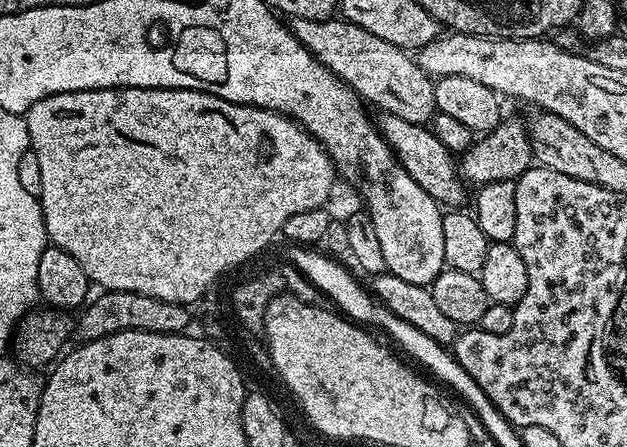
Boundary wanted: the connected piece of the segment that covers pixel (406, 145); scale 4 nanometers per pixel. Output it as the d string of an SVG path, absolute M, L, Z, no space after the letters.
M381 112L379 118L381 118L379 119L381 138L389 143L389 149L393 151L394 156L403 166L403 170L411 174L411 178L419 182L419 186L427 190L427 194L435 198L438 205L464 205L461 203L465 200L467 184L459 171L458 161L454 153L449 152L447 146L439 142L439 138L435 138L432 127L415 122L403 122L403 118L395 118L395 114L390 112Z

